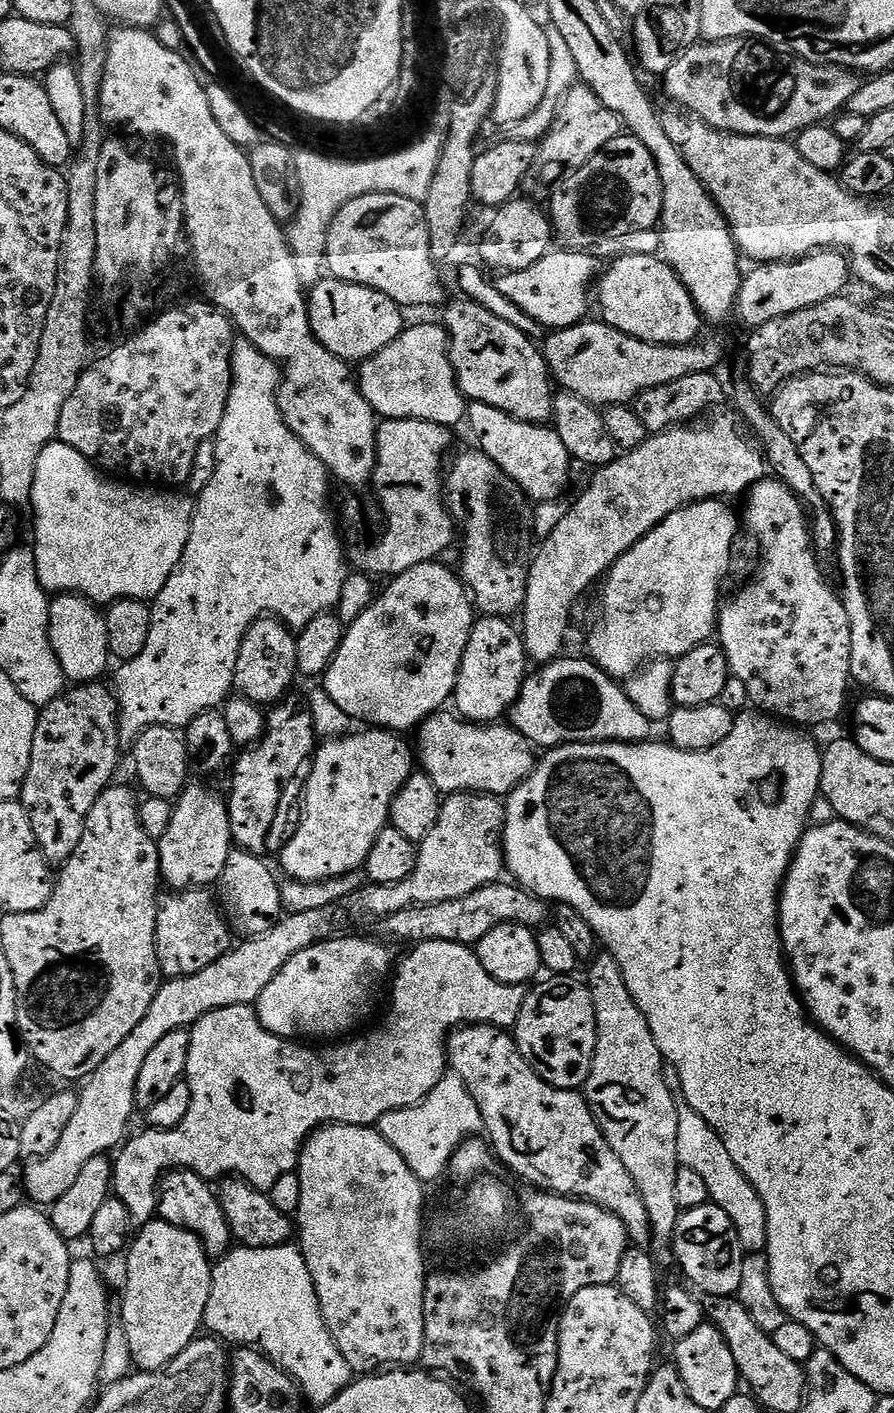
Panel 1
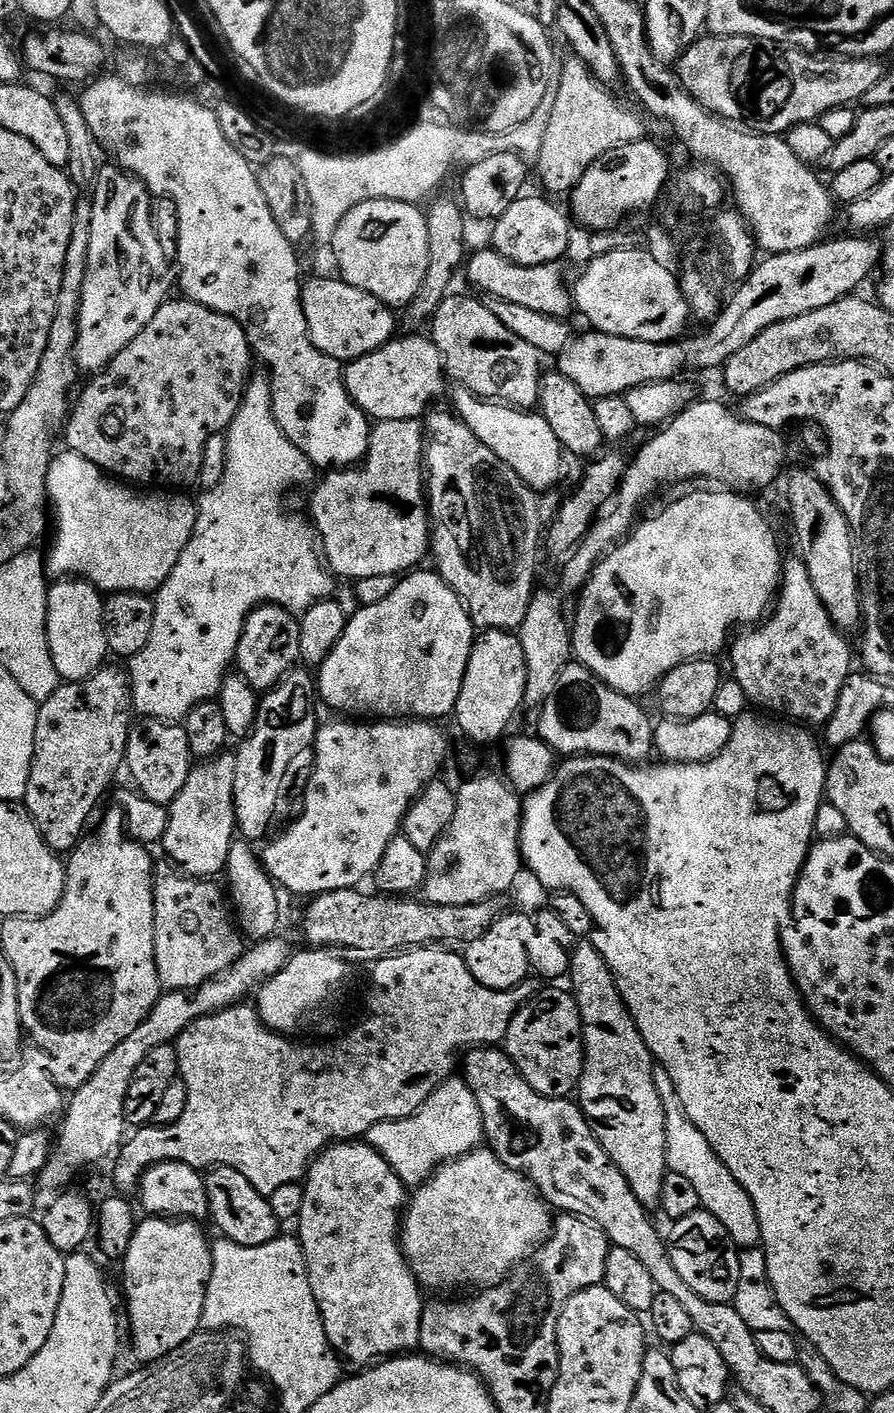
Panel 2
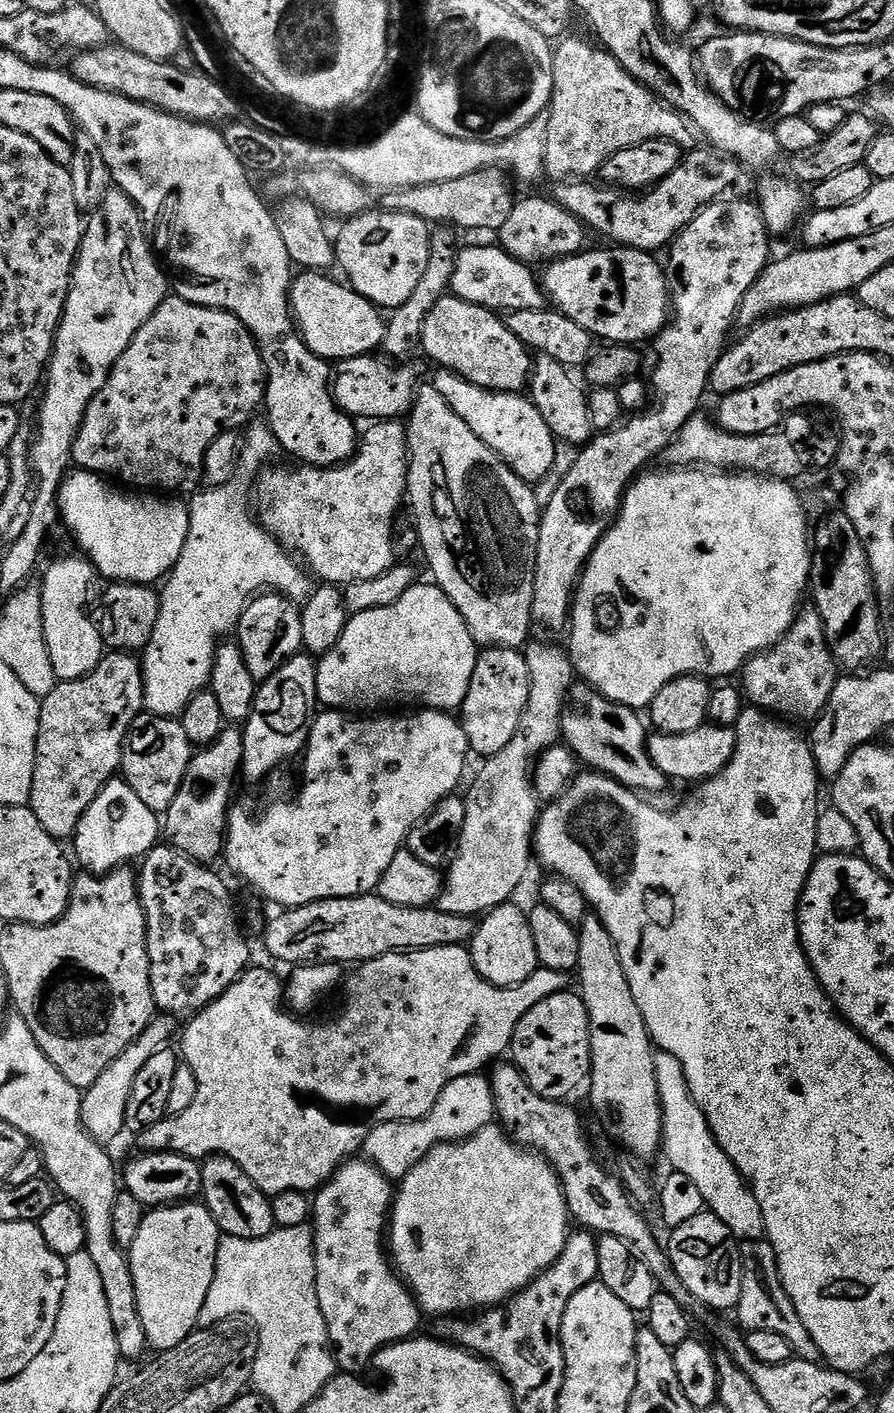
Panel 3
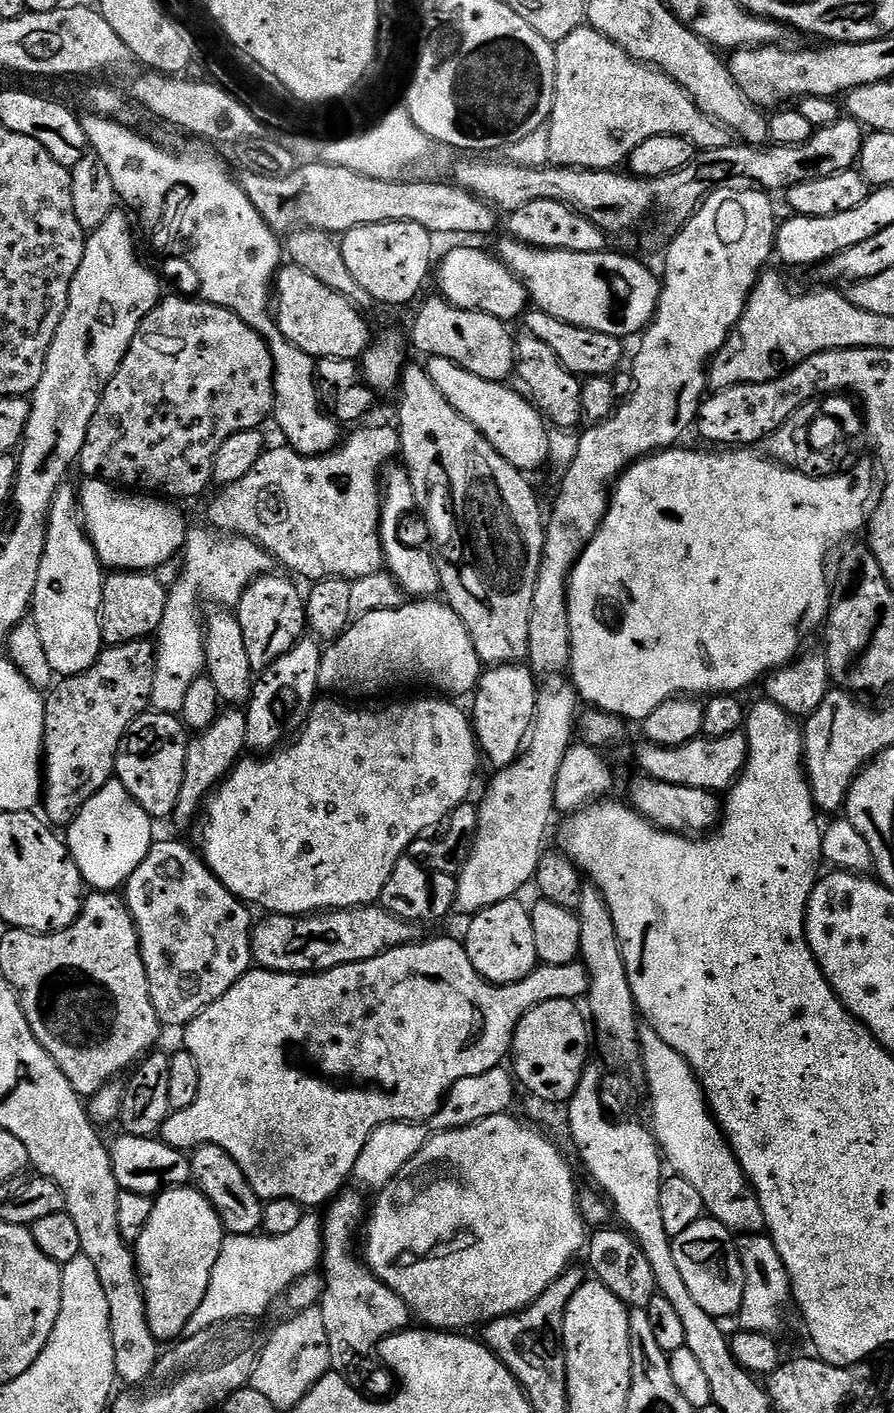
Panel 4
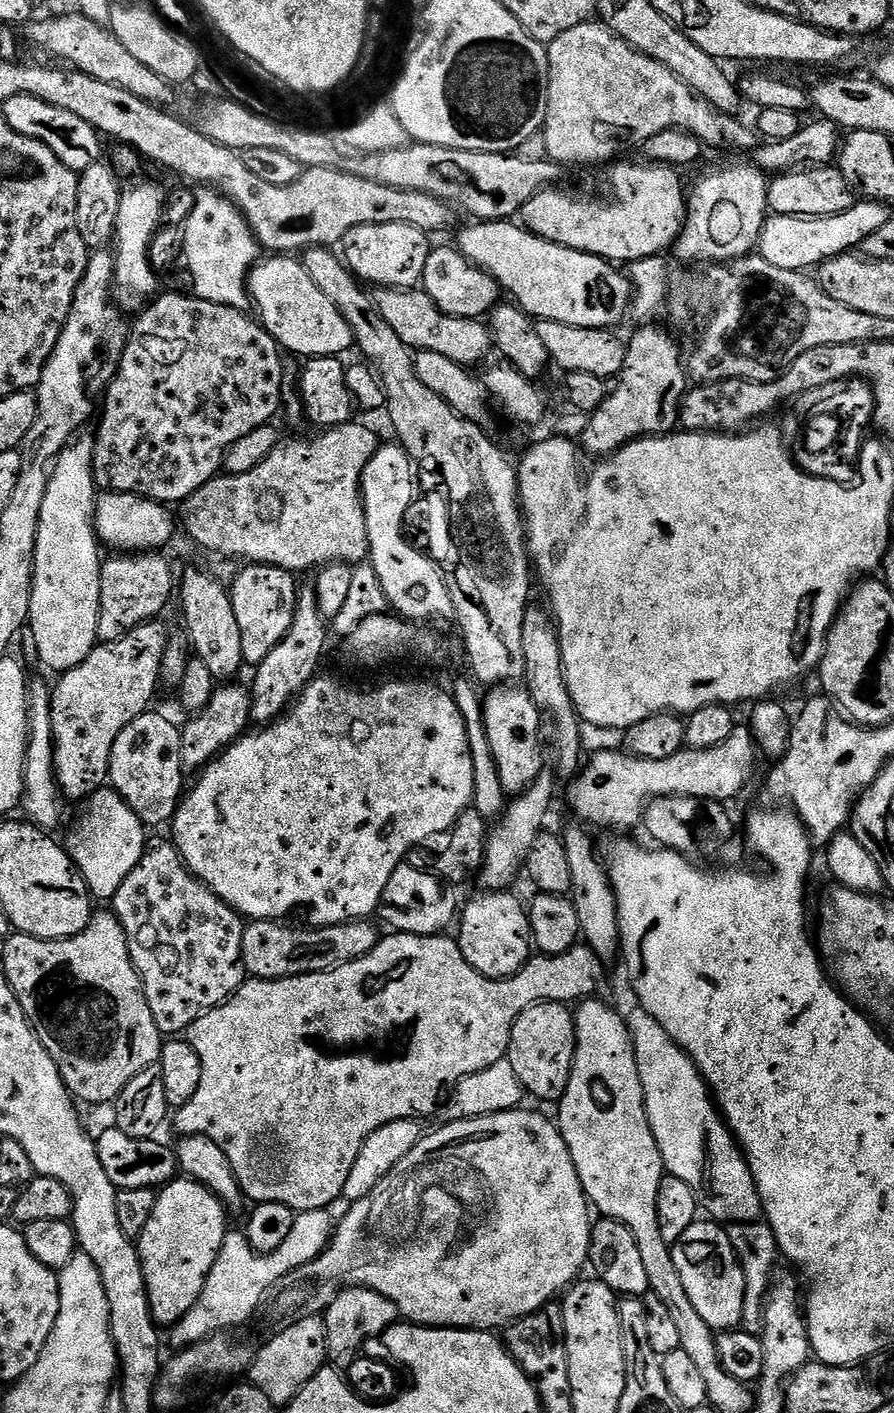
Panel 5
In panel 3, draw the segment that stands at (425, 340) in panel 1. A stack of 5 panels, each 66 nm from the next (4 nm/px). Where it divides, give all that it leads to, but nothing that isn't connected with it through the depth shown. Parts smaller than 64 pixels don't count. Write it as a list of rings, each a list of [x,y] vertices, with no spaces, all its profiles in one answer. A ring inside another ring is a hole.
[[[376,354],[341,360],[331,373],[332,397],[337,407],[350,417],[365,416],[368,422],[400,420],[411,413],[418,391],[416,372],[410,365],[389,362]]]

